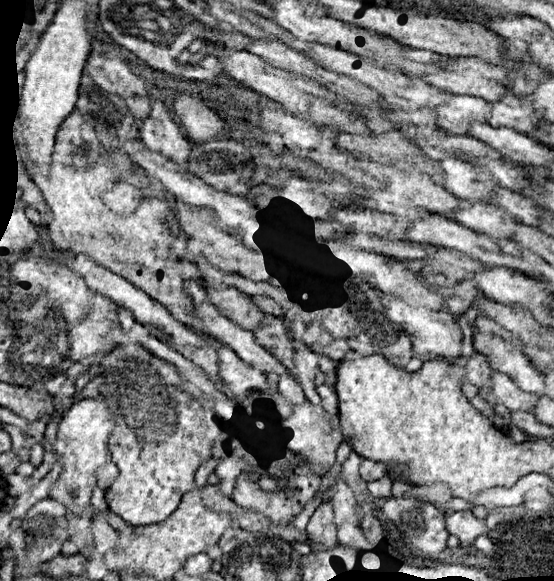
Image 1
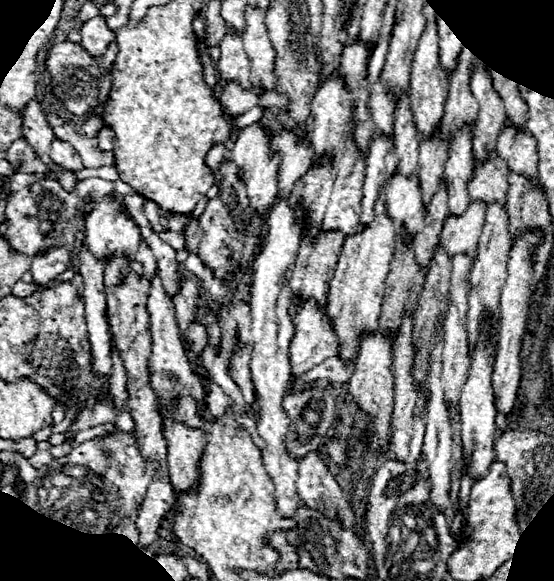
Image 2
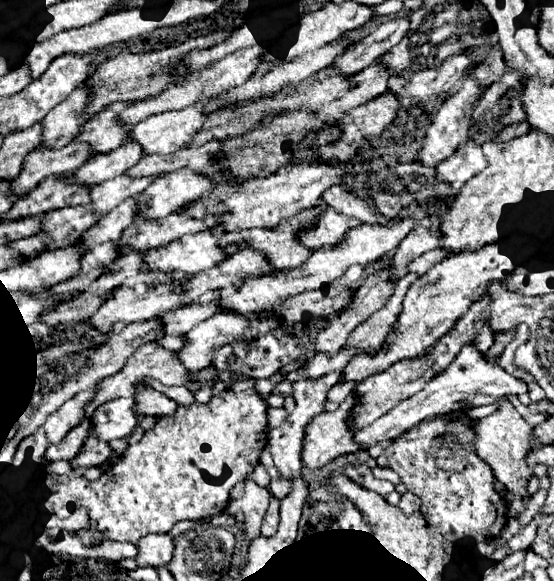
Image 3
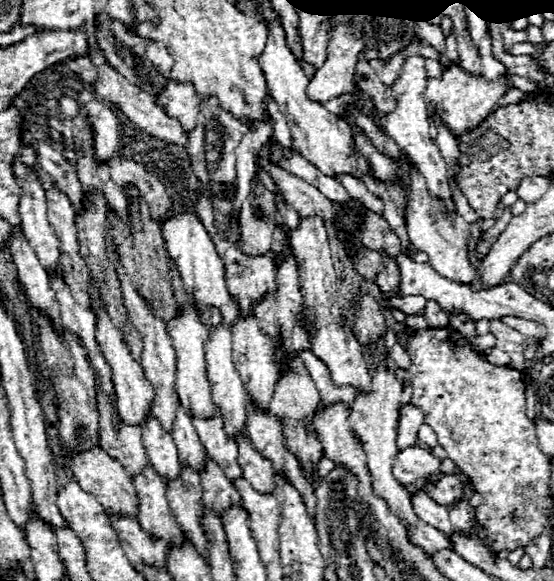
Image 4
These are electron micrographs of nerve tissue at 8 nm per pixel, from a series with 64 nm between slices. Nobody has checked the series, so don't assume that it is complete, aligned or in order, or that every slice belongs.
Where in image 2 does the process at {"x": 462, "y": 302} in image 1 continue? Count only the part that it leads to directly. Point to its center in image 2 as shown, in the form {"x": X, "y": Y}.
{"x": 295, "y": 155}

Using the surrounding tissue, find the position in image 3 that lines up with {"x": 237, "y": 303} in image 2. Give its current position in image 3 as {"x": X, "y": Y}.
{"x": 318, "y": 304}

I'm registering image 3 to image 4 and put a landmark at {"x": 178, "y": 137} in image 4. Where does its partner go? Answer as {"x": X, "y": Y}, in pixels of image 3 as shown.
{"x": 433, "y": 151}

